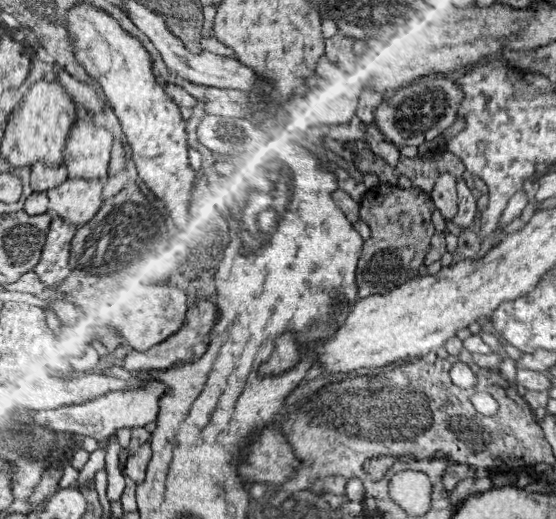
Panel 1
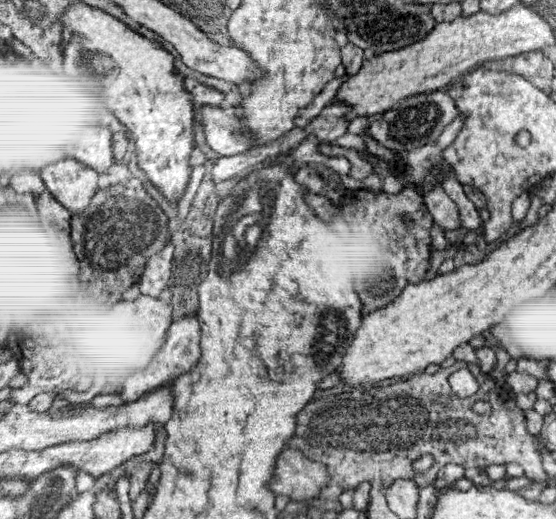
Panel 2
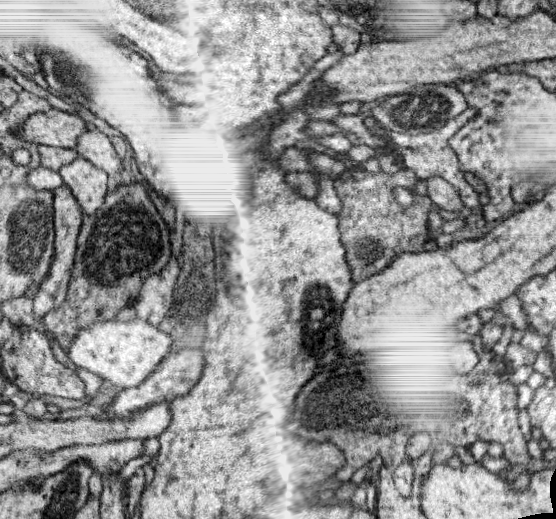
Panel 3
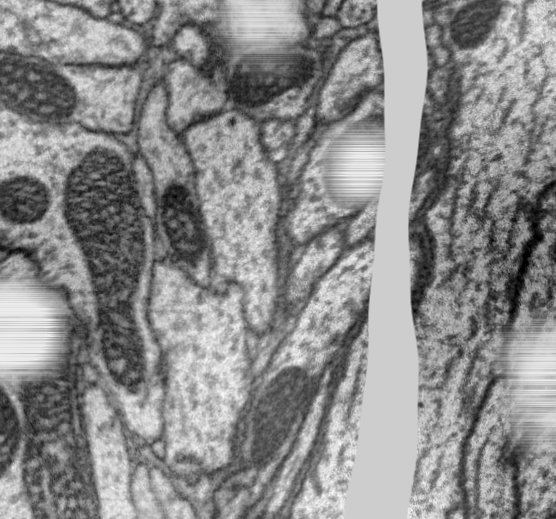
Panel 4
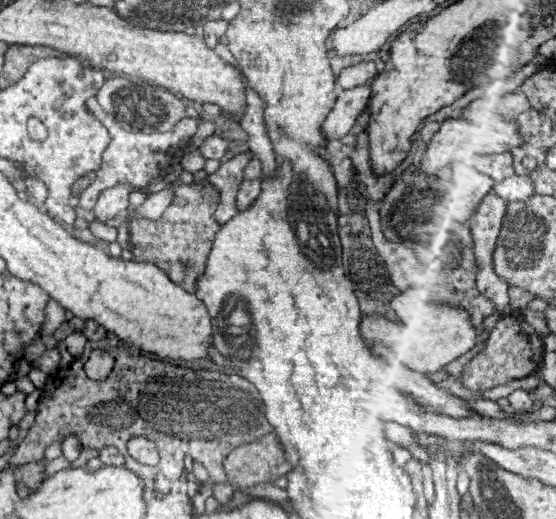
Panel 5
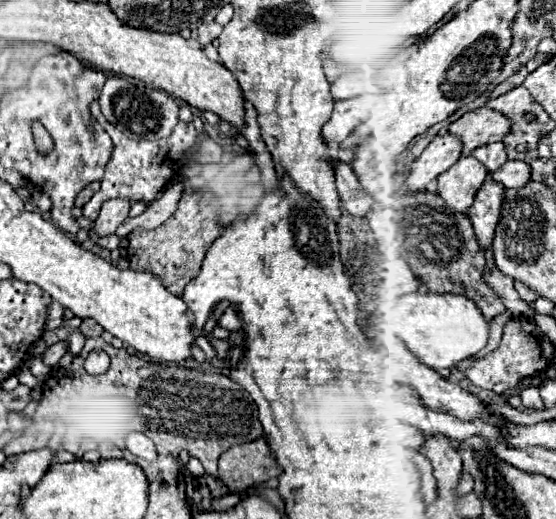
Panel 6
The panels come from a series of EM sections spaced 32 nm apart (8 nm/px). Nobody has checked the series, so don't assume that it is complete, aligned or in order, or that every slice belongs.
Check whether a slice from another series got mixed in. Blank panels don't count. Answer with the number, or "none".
4

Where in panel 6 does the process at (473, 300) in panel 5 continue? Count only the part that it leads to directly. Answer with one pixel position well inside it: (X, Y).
(443, 248)

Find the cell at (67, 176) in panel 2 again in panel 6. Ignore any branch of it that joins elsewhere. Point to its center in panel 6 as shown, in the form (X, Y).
(458, 186)

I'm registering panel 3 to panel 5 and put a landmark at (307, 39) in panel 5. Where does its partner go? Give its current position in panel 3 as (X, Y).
(230, 35)

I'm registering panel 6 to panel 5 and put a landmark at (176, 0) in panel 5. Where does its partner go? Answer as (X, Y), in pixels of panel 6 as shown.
(171, 1)

